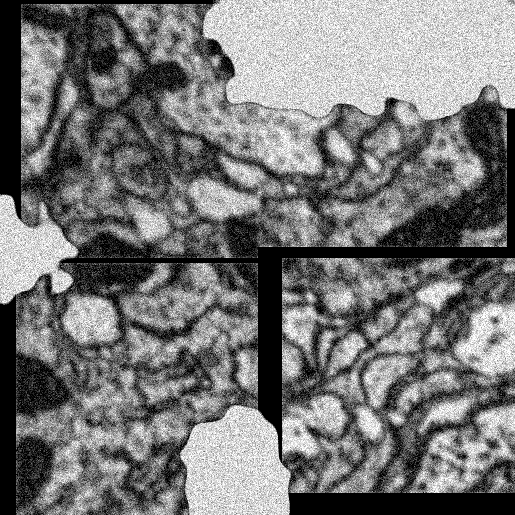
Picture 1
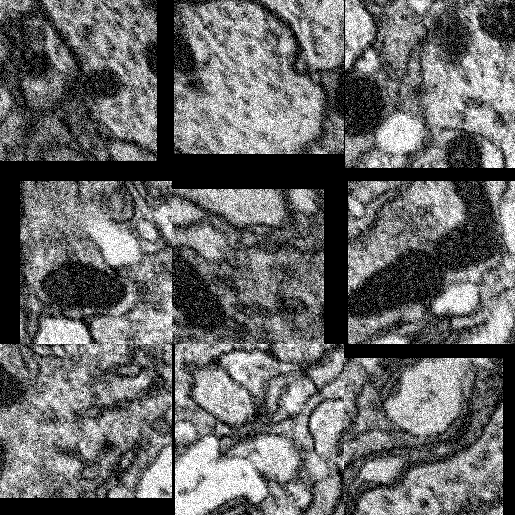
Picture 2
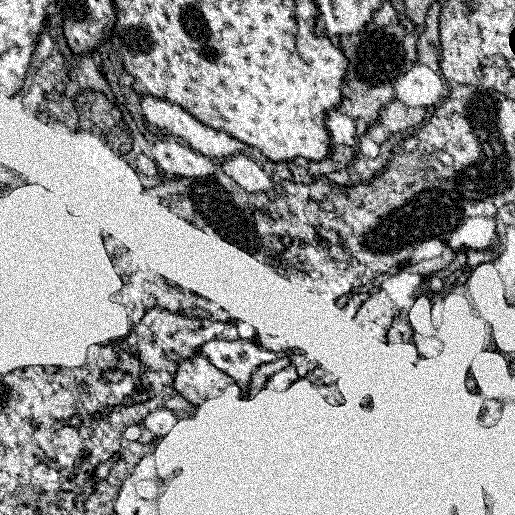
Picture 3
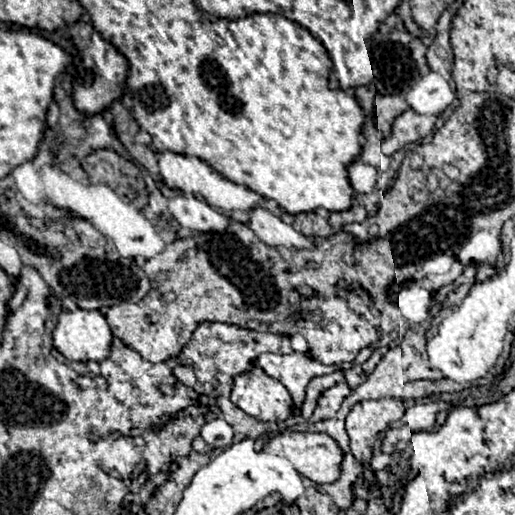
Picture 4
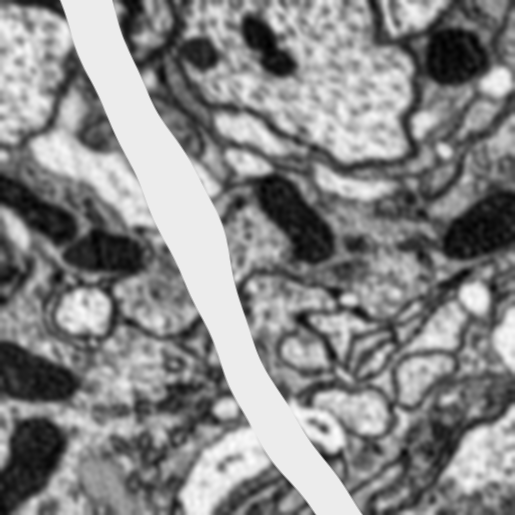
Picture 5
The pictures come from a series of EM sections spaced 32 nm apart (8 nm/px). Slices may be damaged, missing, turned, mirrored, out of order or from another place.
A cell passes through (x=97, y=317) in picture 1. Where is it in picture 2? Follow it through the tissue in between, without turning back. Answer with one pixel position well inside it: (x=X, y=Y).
(x=63, y=343)

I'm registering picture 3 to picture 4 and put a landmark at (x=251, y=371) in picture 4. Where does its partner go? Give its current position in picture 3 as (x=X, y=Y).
(x=198, y=361)

